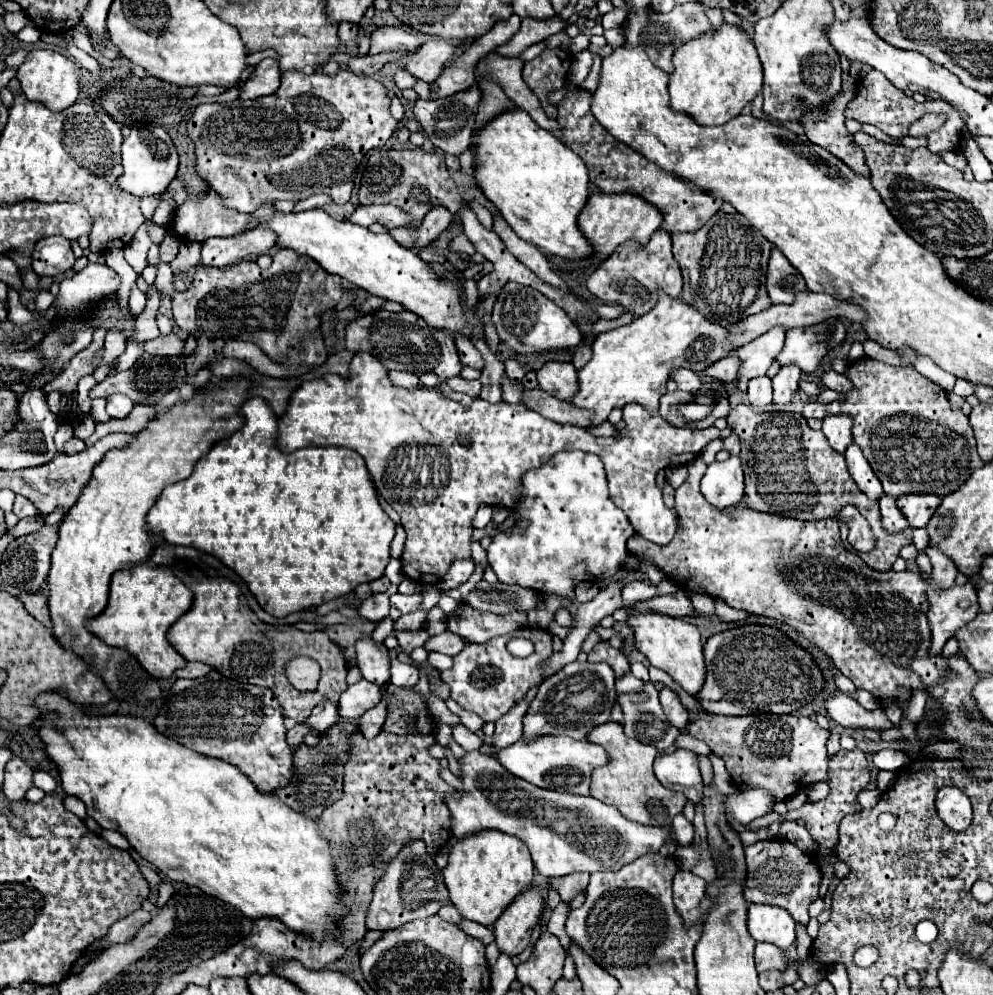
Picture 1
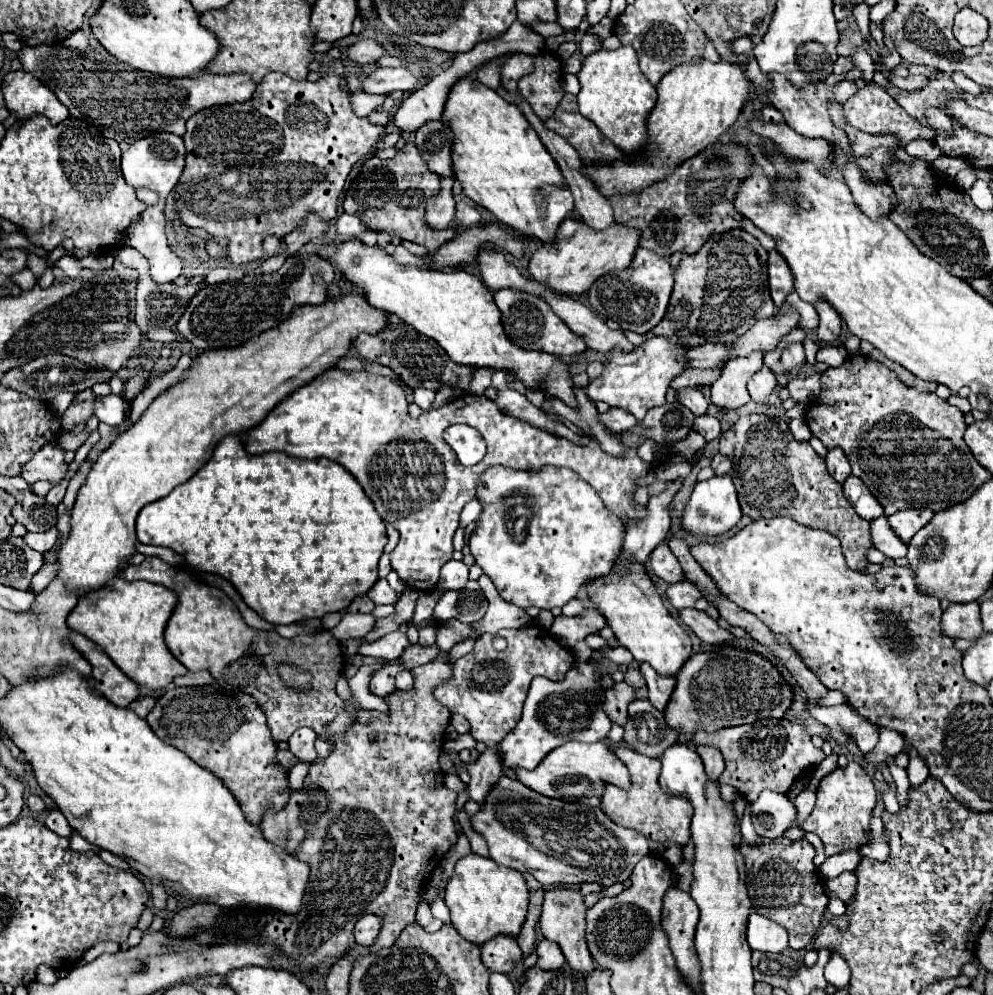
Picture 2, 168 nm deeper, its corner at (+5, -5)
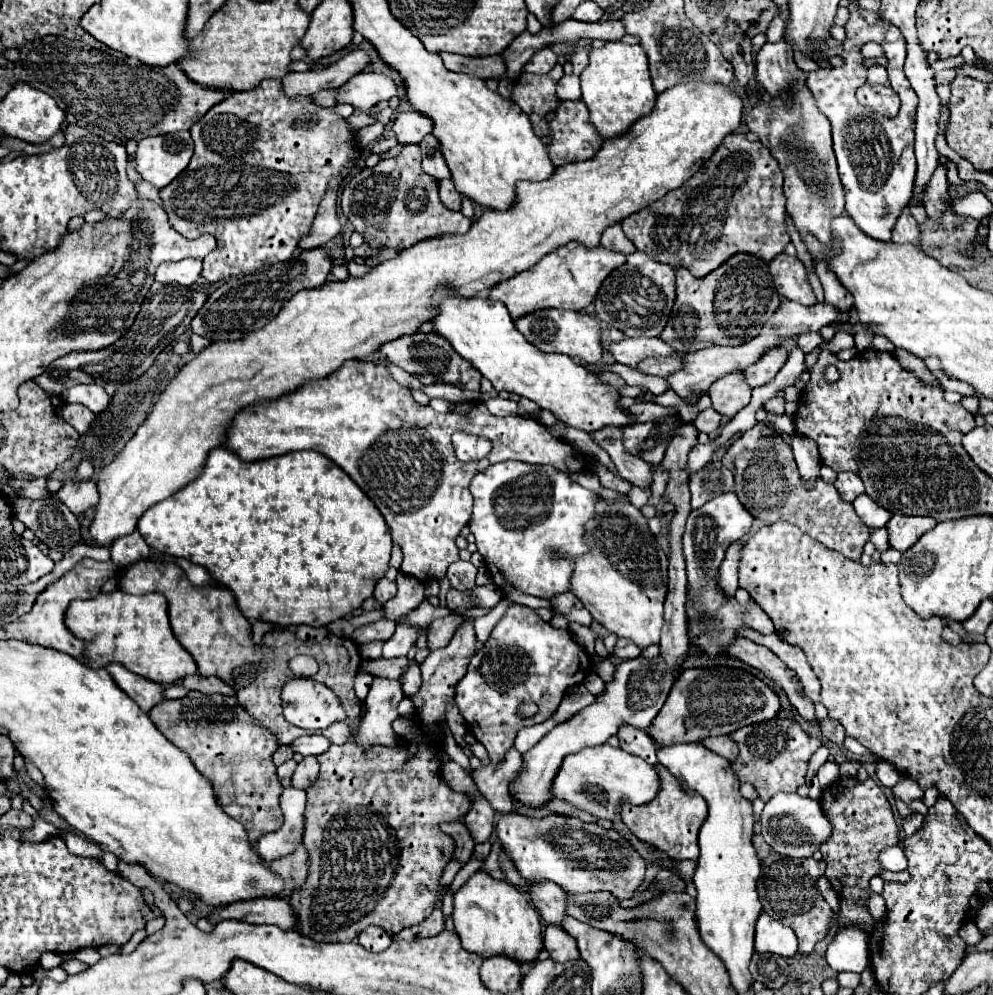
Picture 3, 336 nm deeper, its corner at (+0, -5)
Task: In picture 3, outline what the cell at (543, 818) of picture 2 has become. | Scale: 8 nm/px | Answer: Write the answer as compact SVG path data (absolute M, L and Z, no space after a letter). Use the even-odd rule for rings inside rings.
M508 813L502 815L496 833L500 827L500 841L504 845L504 851L510 855L514 865L518 867L520 875L532 881L552 881L560 885L566 893L590 893L590 891L608 891L616 899L630 899L634 891L640 887L644 881L644 871L646 871L646 861L618 835L614 829L602 829L592 823L582 823L576 817L562 817L562 815L548 815L544 819L534 819L518 813Z

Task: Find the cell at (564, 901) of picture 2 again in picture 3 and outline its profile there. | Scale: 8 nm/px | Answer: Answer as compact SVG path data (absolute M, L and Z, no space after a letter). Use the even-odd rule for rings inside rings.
M528 881L530 889L528 895L532 899L532 905L538 909L542 919L546 923L560 925L560 921L566 917L566 897L570 893L562 891L556 883L550 881Z

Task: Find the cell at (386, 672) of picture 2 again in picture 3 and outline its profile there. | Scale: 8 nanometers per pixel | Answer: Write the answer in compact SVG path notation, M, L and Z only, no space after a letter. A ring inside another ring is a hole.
M374 679L370 685L368 697L362 707L362 721L358 727L358 735L354 735L354 743L362 747L384 745L394 747L396 733L392 729L392 721L398 719L398 703L404 697L402 685L390 679Z

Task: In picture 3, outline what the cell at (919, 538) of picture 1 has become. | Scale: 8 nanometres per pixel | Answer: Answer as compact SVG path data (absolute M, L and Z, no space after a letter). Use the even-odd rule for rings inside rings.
M882 527L882 529L876 529L870 533L870 541L876 545L878 551L886 551L890 547L888 543L888 531Z

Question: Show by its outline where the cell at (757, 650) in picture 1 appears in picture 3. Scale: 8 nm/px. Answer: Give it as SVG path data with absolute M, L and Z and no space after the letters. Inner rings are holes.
M684 669L650 725L650 737L660 747L688 741L702 741L712 735L730 735L744 725L766 721L780 711L778 695L758 677L742 669Z

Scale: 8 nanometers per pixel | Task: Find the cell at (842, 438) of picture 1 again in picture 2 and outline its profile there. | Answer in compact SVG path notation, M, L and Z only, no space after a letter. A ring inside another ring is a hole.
M841 447L829 449L829 453L827 453L827 457L825 457L825 463L827 463L827 469L829 469L829 473L833 475L833 479L835 479L837 483L843 483L843 479L847 479L847 475L851 473L849 461L847 461L845 453L841 451Z

